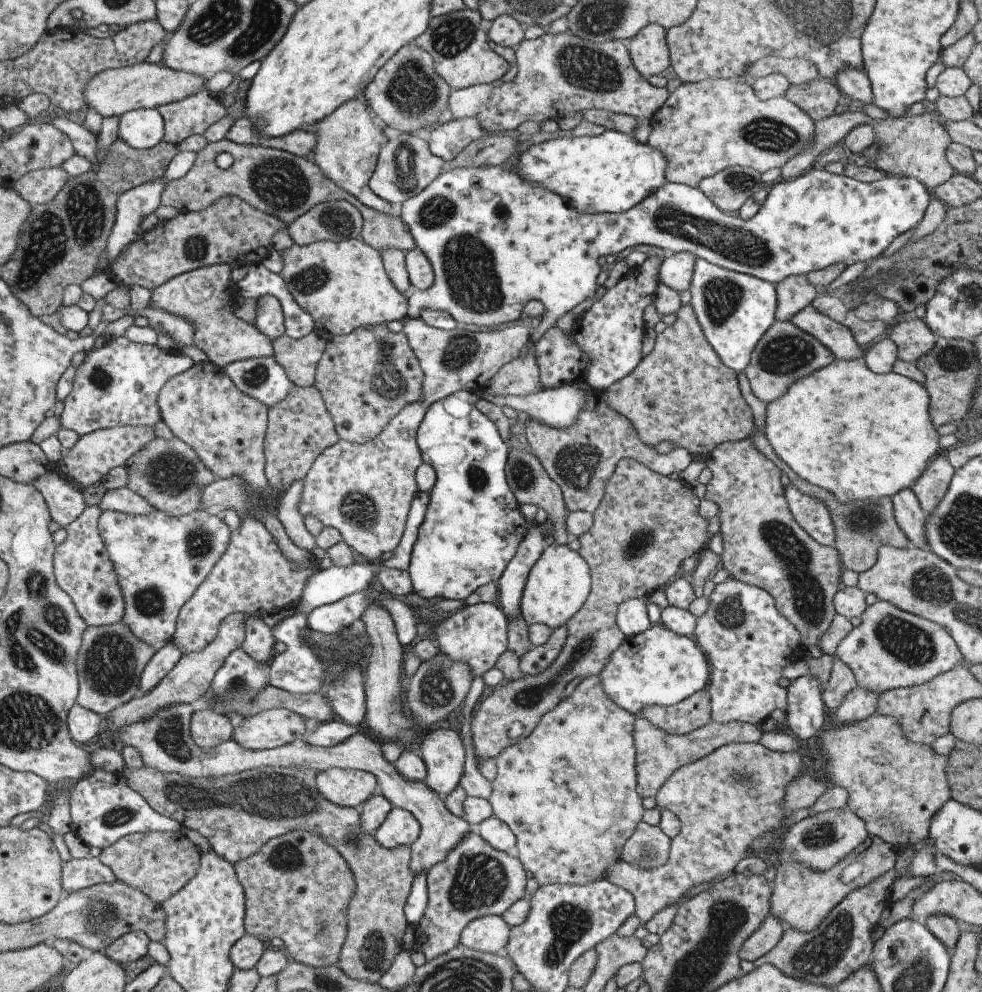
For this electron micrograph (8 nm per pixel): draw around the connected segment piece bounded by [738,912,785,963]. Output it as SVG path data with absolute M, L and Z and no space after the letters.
M768 912L763 922L757 926L757 930L741 944L738 958L753 963L776 946L784 930L783 922L779 922L777 916Z

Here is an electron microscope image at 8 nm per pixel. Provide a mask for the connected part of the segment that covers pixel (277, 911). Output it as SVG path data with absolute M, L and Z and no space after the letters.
M291 830L267 840L253 856L232 866L243 890L245 934L278 937L290 960L311 968L338 966L347 906L356 885L347 862L333 846L314 831Z

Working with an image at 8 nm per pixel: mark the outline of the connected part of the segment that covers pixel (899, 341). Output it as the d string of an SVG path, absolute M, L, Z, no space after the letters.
M900 317L889 332L889 339L897 350L897 359L913 364L933 348L936 338L920 319L904 320Z

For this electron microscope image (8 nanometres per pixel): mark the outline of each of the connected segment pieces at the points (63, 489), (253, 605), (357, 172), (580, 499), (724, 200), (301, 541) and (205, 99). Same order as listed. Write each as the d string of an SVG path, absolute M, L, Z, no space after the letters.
M45 472L41 478L33 480L31 486L45 500L51 520L63 529L86 508L81 491L53 472Z
M247 514L240 519L239 526L229 532L225 552L217 558L207 578L179 610L171 642L175 642L181 655L205 648L205 644L217 636L219 622L233 613L262 615L293 608L303 594L305 580L321 570L314 559L307 568L291 564L258 516Z
M358 97L339 104L333 112L323 116L323 120L319 120L311 126L303 126L302 130L313 138L317 136L317 142L309 154L309 159L319 168L319 172L325 176L325 180L331 180L335 186L351 194L359 205L383 212L383 214L396 216L396 207L375 196L368 188L369 178L382 148L381 144L385 144L388 140L386 130L383 130L379 124L375 124L371 120L373 117L361 97Z
M584 385L582 388L586 390L587 404L583 406L583 410L579 410L579 416L569 428L553 430L547 428L543 422L535 420L525 422L525 431L531 441L533 454L549 479L557 484L563 503L570 512L594 513L603 497L605 484L619 460L635 460L652 472L667 477L669 474L683 471L691 462L689 452L685 448L664 449L641 444L631 422L615 410L611 410L609 406L605 406L605 398L600 398L599 391L591 390Z
M731 166L701 180L696 188L721 212L735 212L762 187L757 170Z
M303 480L293 481L293 484L278 499L274 514L291 543L308 553L313 546L315 547L315 542L313 542L314 536L306 530L303 524L301 512L297 512L301 490L303 490Z
M202 89L193 96L157 106L157 112L163 120L161 141L176 146L189 136L203 135L211 124L225 116L226 108Z

